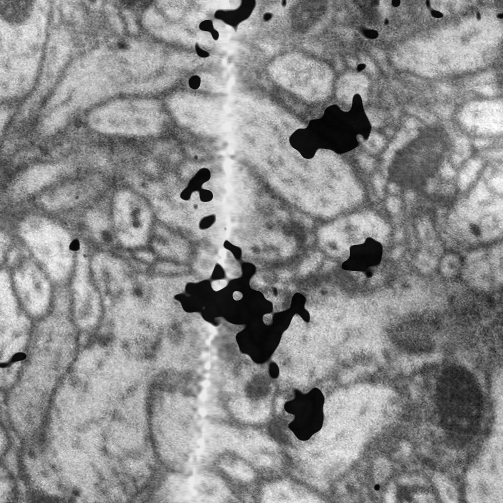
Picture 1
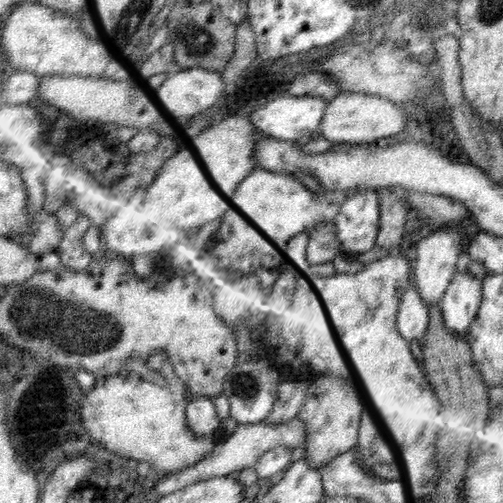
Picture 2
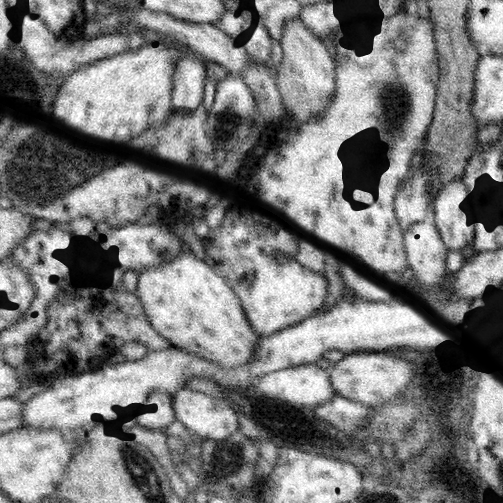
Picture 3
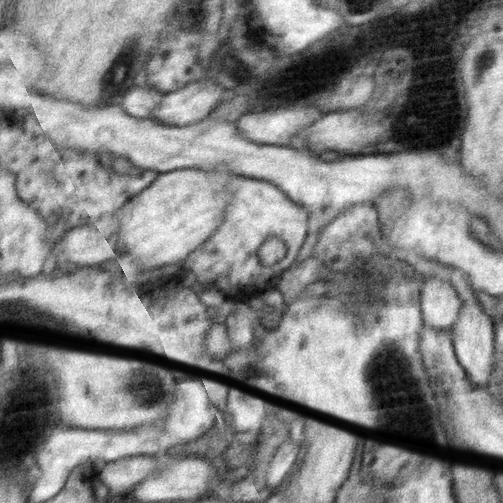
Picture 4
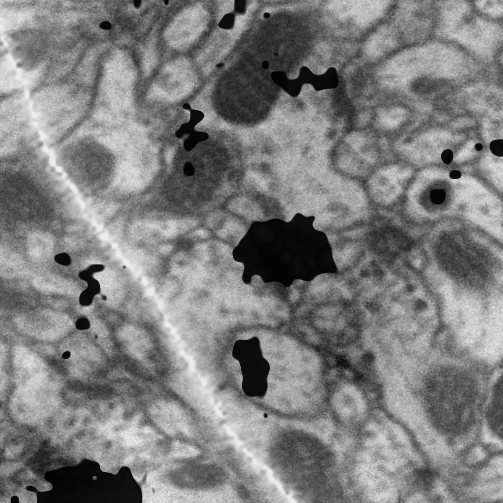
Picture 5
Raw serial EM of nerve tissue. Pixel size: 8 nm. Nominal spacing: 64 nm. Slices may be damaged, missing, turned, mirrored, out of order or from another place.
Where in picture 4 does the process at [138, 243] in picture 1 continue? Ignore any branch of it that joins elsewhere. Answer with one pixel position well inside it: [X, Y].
[350, 239]

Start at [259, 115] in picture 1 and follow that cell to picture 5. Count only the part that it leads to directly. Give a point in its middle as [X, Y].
[279, 371]

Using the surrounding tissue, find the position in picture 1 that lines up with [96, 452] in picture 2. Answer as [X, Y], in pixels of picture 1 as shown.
[408, 453]

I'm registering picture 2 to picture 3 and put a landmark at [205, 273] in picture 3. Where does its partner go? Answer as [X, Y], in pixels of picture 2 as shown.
[210, 213]

